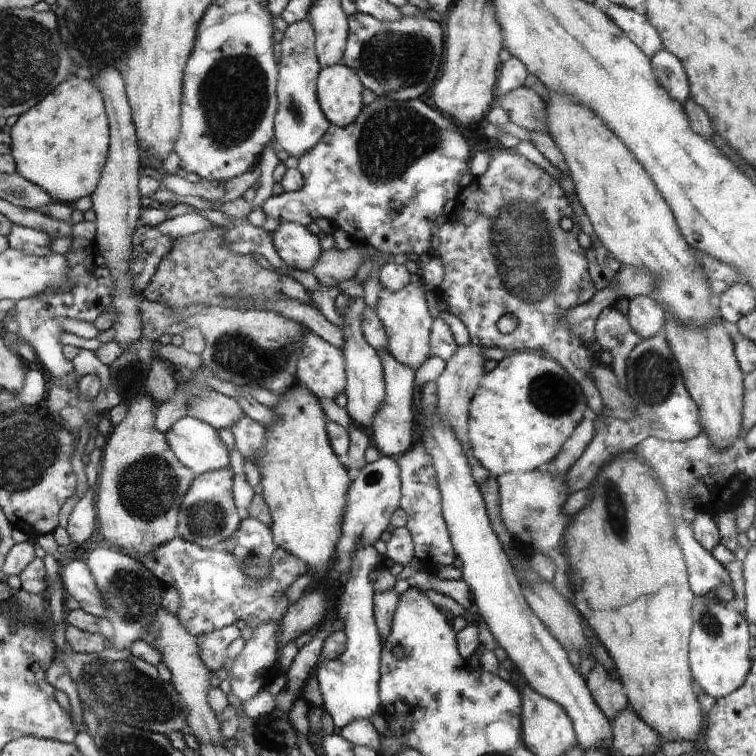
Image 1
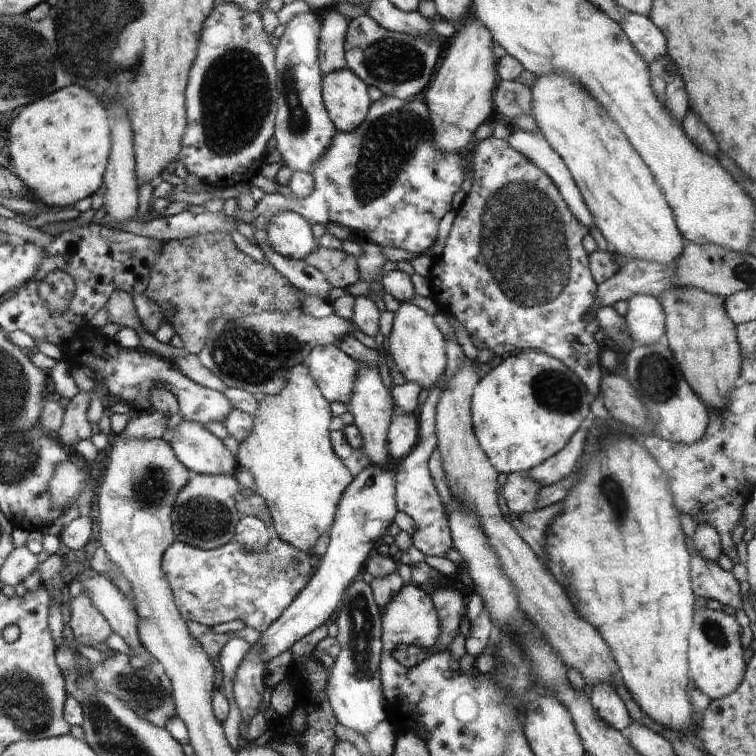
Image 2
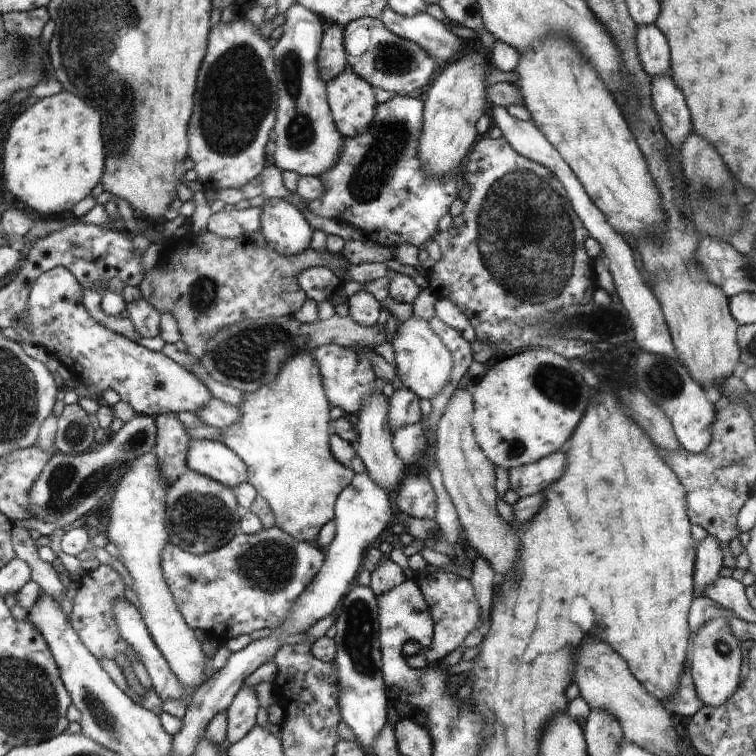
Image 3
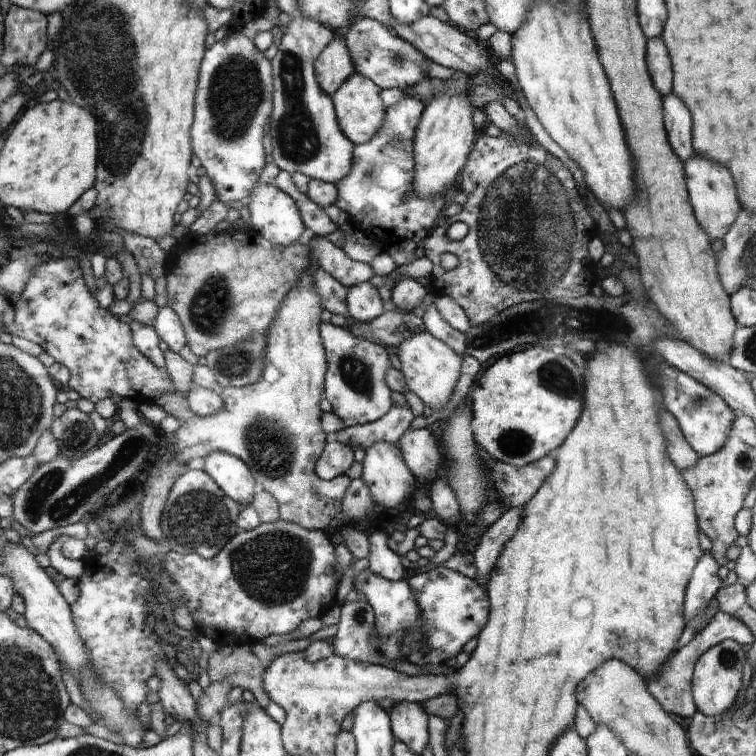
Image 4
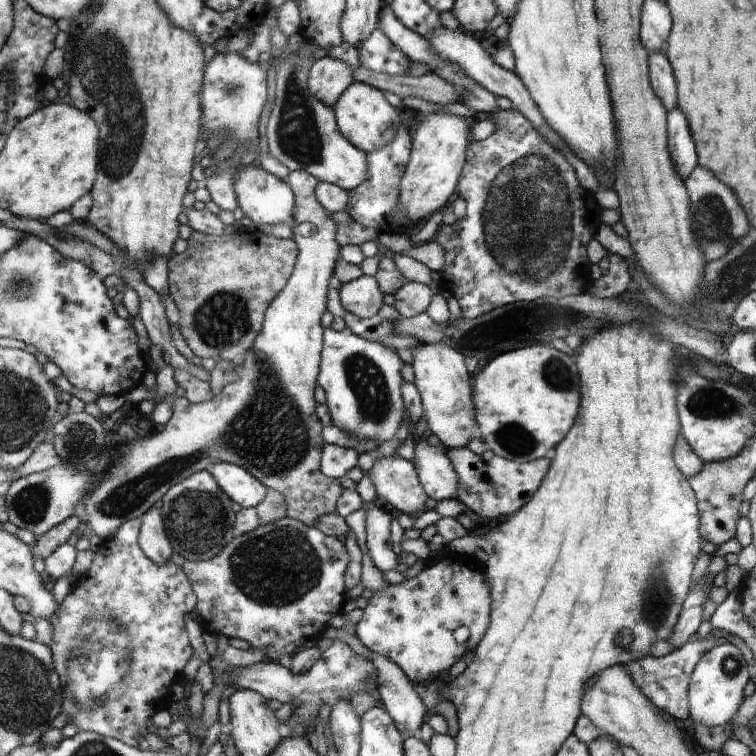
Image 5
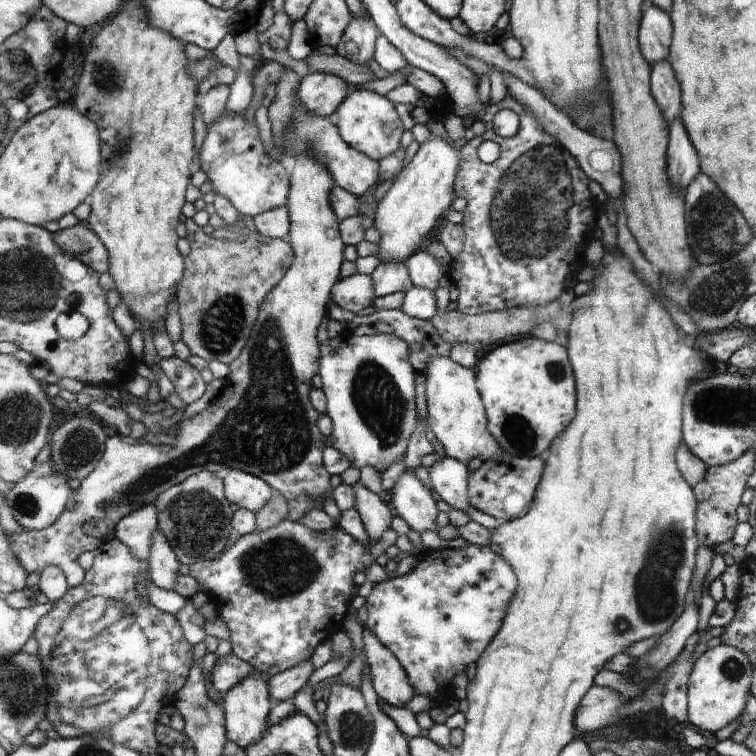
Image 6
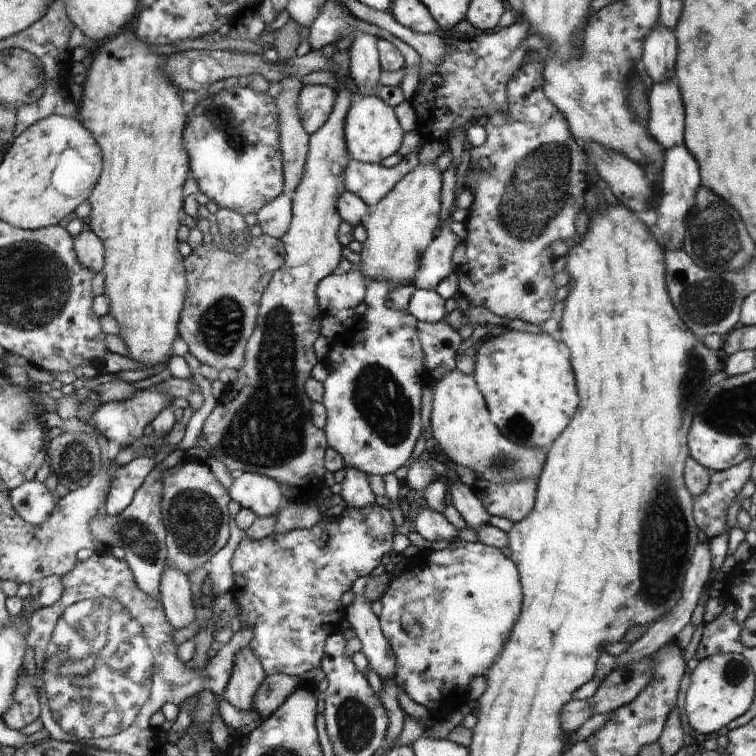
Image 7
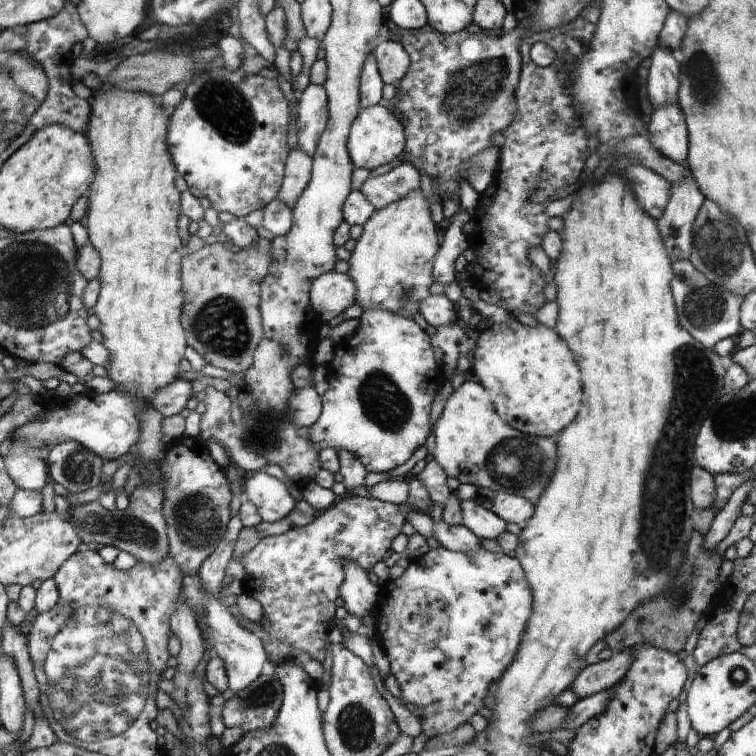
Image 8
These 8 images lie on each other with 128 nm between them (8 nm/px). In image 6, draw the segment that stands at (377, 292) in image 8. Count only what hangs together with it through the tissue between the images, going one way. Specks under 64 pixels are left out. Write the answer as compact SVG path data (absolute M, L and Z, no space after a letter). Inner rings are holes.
M428 138L420 145L412 160L397 174L374 214L373 226L380 234L377 254L380 262L406 263L408 256L420 251L424 238L430 236L436 222L455 200L454 176L458 170L458 152L444 140Z

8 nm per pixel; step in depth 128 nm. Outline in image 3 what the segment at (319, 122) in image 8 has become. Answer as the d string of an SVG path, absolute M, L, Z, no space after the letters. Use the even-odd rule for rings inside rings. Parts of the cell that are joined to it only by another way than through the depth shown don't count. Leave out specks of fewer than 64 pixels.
M331 23L325 24L324 29L324 40L321 42L318 66L320 66L322 80L328 84L349 67L345 49L344 28Z

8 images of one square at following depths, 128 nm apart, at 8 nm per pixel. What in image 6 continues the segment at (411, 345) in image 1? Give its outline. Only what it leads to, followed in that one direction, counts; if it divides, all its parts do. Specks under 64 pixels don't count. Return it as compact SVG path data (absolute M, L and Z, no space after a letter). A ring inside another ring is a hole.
M438 356L428 364L423 374L426 376L425 424L436 435L445 456L454 458L466 466L473 458L482 458L482 461L486 462L490 458L506 455L487 430L487 418L473 370L464 368L450 356Z

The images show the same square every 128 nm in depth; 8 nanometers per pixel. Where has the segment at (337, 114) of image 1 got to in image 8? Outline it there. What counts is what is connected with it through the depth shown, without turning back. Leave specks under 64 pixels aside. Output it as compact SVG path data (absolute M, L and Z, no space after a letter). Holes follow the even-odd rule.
M374 105L360 109L357 120L353 122L349 132L349 153L355 168L374 170L382 164L390 164L402 152L405 152L404 142L408 142L408 135L404 134L404 126L400 124L387 108Z

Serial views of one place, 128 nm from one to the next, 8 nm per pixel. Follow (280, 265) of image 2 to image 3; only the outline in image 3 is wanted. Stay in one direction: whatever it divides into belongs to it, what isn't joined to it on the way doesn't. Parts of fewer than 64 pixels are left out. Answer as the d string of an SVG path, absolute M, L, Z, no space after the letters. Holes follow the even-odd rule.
M328 267L304 269L298 273L297 281L303 288L304 297L316 303L329 301L336 307L347 302L346 293L341 292L344 282Z

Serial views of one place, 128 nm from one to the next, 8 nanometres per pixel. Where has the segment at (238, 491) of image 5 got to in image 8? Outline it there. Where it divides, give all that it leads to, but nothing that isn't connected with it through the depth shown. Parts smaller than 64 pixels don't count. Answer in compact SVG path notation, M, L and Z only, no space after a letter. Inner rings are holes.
M264 470L247 474L242 492L244 499L257 506L262 520L271 523L288 517L297 506L286 485Z

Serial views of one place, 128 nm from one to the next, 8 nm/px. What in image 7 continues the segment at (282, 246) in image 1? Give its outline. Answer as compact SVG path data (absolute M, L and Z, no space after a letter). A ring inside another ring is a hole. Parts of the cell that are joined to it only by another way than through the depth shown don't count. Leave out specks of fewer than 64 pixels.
M231 86L225 89L221 89L212 96L204 95L204 92L197 94L198 100L194 105L189 108L191 110L190 130L186 130L186 150L188 150L188 156L190 156L191 166L194 165L194 180L196 180L199 190L204 192L208 196L209 200L212 200L214 204L217 204L220 209L230 209L239 212L243 217L257 214L257 212L268 205L269 202L276 200L284 191L285 177L284 177L284 155L281 153L281 133L280 133L280 119L278 118L277 102L274 97L268 95L266 92L255 92L248 86Z

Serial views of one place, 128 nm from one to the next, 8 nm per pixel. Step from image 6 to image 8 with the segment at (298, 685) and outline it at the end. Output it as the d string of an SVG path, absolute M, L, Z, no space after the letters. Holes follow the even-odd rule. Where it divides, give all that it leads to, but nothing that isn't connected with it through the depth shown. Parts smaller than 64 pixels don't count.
M261 674L240 693L234 693L219 711L226 727L240 726L244 733L268 730L276 722L282 701L279 678Z

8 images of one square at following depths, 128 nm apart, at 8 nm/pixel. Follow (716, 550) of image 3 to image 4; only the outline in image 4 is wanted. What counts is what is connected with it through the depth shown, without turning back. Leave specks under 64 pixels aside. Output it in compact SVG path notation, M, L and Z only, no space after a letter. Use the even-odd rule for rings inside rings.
M712 552L701 556L685 594L686 619L692 620L704 614L710 600L717 595L717 590L722 587L718 568Z

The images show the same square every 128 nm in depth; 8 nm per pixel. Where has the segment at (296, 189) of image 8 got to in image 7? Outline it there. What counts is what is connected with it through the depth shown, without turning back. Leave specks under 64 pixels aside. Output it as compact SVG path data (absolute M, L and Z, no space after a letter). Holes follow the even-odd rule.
M288 77L280 83L283 90L275 101L280 119L281 153L284 155L284 191L291 196L305 171L309 134L304 130L297 111L297 96L304 85L302 80Z

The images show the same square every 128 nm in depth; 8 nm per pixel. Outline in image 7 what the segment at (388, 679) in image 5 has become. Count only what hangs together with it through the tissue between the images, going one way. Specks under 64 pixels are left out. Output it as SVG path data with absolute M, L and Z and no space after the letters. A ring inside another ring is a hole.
M358 577L358 586L352 586L354 599L347 606L347 620L362 642L361 651L370 666L382 679L393 678L397 667L395 654L381 631L379 618L372 611L371 602L365 597L366 578Z

